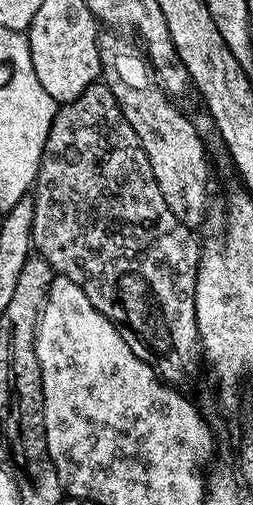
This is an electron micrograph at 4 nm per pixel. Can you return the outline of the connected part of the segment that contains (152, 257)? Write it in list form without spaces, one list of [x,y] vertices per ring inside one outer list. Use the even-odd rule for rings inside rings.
[[[103,82],[87,86],[77,98],[62,103],[58,107],[55,118],[51,122],[51,130],[47,134],[47,142],[43,146],[43,154],[37,171],[37,183],[32,189],[31,198],[35,210],[33,248],[36,255],[45,259],[56,275],[65,276],[71,282],[75,282],[75,286],[79,286],[79,290],[83,290],[83,294],[87,294],[87,298],[91,298],[91,306],[95,306],[95,310],[99,310],[99,314],[106,316],[117,327],[123,342],[127,342],[127,346],[131,346],[131,354],[135,354],[135,358],[147,362],[147,366],[151,366],[151,370],[155,370],[155,374],[160,376],[166,384],[181,386],[184,380],[195,379],[197,360],[199,364],[203,356],[197,338],[197,319],[195,318],[195,282],[203,248],[202,245],[197,245],[197,240],[193,237],[196,235],[189,227],[183,222],[179,222],[179,218],[175,218],[175,214],[171,214],[171,206],[167,206],[167,202],[163,202],[159,182],[155,182],[155,174],[151,174],[151,162],[147,162],[147,154],[143,150],[135,130],[131,130],[127,118],[123,118],[123,110],[119,110],[119,102],[115,102],[115,94],[111,94],[111,90]]]

